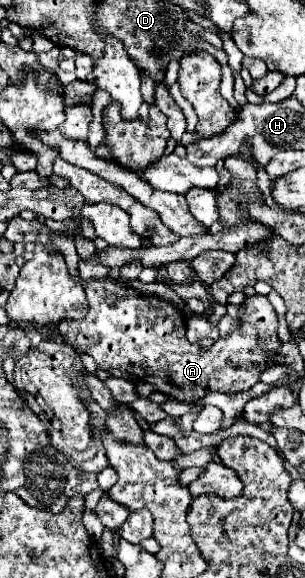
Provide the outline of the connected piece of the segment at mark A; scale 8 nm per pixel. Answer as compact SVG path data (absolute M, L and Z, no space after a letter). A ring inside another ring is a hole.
M90 280L86 282L86 298L88 314L82 320L64 318L58 322L58 330L66 338L66 344L90 354L102 370L122 370L136 380L152 378L157 388L161 388L163 380L172 378L172 398L182 404L192 404L190 414L174 418L182 436L192 432L192 422L200 412L200 400L208 392L234 394L250 390L256 382L260 382L260 374L272 364L266 356L276 354L282 346L276 334L278 314L268 298L260 294L248 296L240 304L240 328L224 340L218 338L208 348L190 344L182 312L154 294L122 288L114 280Z

